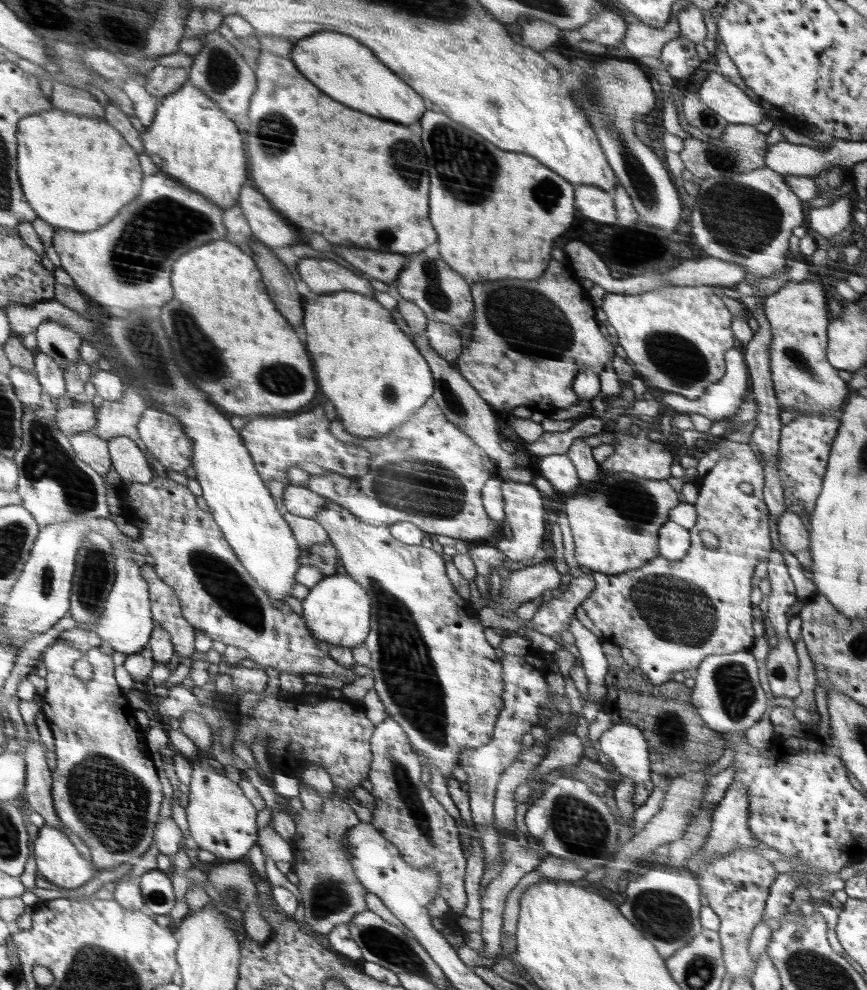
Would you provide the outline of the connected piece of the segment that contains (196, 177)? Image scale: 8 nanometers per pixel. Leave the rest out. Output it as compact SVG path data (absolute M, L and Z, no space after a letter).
M189 81L166 97L159 107L155 123L143 133L147 155L161 172L176 176L226 210L234 208L248 174L242 150L244 140L233 119L213 97Z

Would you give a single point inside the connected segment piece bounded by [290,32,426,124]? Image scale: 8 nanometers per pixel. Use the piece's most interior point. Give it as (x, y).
(343, 68)

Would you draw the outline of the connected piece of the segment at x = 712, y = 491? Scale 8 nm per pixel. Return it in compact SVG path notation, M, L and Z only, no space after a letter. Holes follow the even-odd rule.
M720 440L722 458L702 479L697 501L693 504L697 521L689 530L691 545L684 558L676 562L664 558L654 558L636 570L609 575L592 571L595 583L592 594L582 603L592 624L602 632L602 642L626 647L636 654L638 668L654 684L668 682L674 672L695 670L710 654L732 654L748 649L754 642L752 632L752 604L750 604L750 580L760 562L767 562L770 554L770 530L768 530L768 510L762 500L764 474L762 464L756 458L749 444ZM740 484L753 486L753 492L740 491ZM709 530L718 538L717 548L707 548L700 532Z

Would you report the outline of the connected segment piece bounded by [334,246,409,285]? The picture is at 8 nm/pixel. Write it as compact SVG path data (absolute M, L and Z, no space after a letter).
M334 248L336 254L340 254L357 269L376 280L390 285L395 282L401 270L409 260L405 255L397 255L390 252L374 252L374 250L358 250L358 248Z

